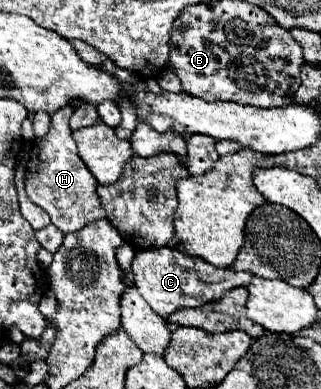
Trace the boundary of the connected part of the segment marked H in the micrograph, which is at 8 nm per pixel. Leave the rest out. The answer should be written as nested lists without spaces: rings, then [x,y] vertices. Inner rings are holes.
[[[66,106],[66,110],[58,110],[58,114],[52,116],[52,126],[46,134],[46,138],[36,140],[32,158],[26,168],[26,194],[28,198],[40,206],[52,220],[52,224],[62,230],[64,234],[82,230],[84,226],[106,218],[106,210],[102,208],[102,202],[98,198],[98,182],[86,170],[86,164],[78,156],[76,142],[72,138],[70,130],[70,116],[76,110],[76,106]]]

